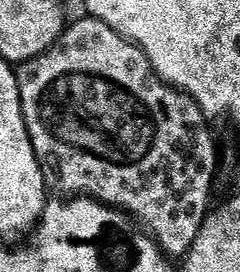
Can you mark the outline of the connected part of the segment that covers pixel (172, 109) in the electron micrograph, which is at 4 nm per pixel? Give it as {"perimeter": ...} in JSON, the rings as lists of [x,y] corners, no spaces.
{"perimeter":[[[83,16],[76,23],[69,25],[61,34],[59,42],[51,50],[41,54],[39,58],[31,58],[23,63],[18,70],[20,83],[20,103],[24,113],[24,123],[28,129],[30,140],[34,144],[36,159],[44,169],[44,185],[56,196],[83,196],[94,198],[106,206],[115,206],[131,216],[151,237],[156,239],[160,249],[168,256],[187,255],[198,232],[202,228],[204,219],[210,213],[208,201],[212,198],[212,185],[216,182],[216,138],[212,135],[210,119],[204,109],[197,104],[189,94],[176,90],[162,81],[150,60],[133,42],[128,42],[114,28],[110,28],[102,20],[91,16]]]}

